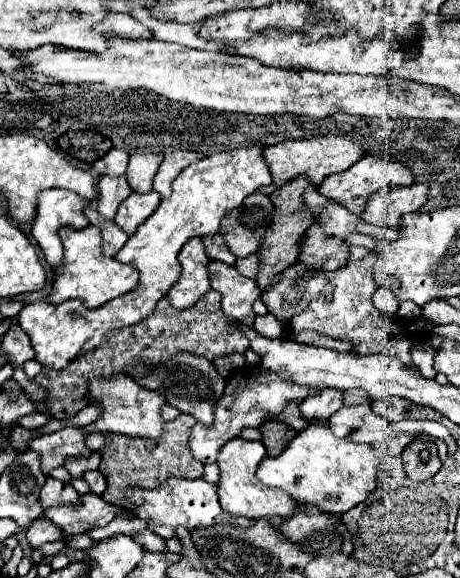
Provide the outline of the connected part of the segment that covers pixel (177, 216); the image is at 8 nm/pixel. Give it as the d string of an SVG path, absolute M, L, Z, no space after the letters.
M263 145L231 149L205 157L189 165L173 181L173 193L169 199L163 199L155 213L139 225L137 233L129 237L125 247L115 255L117 261L123 261L139 271L139 283L127 295L121 295L113 301L107 301L103 307L87 309L81 301L63 301L61 305L51 305L45 301L29 303L19 313L19 327L27 331L31 345L35 349L35 359L41 365L63 369L83 351L87 339L89 349L99 347L105 341L105 333L135 325L143 321L157 305L161 297L179 281L181 265L177 255L181 247L193 237L205 237L219 233L221 219L229 209L241 205L241 201L255 193L263 185L271 185L269 167L261 155Z

